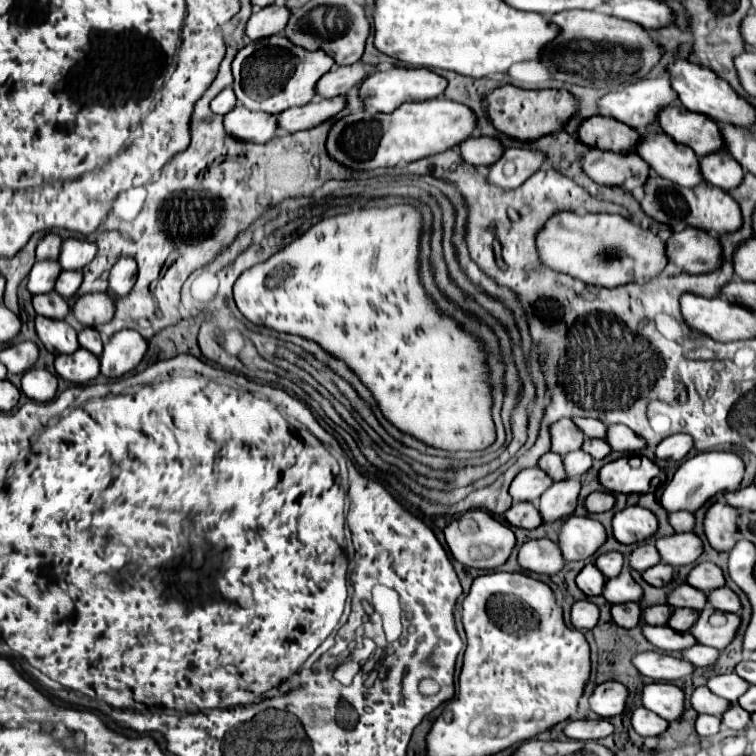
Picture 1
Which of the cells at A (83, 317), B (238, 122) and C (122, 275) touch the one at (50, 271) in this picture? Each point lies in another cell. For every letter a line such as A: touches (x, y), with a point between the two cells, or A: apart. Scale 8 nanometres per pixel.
A: apart
B: apart
C: apart

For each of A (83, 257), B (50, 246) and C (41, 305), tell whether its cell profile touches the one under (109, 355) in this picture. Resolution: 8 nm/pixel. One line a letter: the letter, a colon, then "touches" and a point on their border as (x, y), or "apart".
A: apart
B: apart
C: apart

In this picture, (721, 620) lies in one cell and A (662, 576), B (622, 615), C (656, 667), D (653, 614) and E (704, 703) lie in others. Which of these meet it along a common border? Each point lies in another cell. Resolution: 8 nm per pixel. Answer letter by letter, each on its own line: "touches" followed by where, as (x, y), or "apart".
A: apart
B: apart
C: apart
D: apart
E: apart

